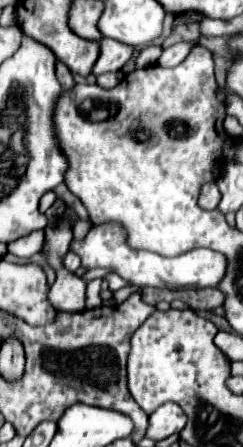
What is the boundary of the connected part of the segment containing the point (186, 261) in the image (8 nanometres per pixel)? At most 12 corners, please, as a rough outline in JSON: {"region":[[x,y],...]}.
{"region":[[120,223],[72,239],[84,269],[144,289],[216,287],[226,259],[132,249]]}

